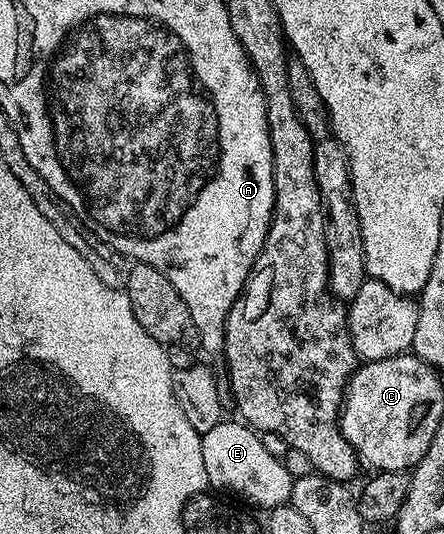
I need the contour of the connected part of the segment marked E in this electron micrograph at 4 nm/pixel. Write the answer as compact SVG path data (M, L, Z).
M224 418L212 426L212 430L202 433L200 451L204 453L204 474L208 474L209 487L226 487L228 491L243 496L248 503L263 510L287 503L292 494L294 476L278 456L276 458L270 453L269 446L262 441L265 439L255 429L245 422L234 420Z

